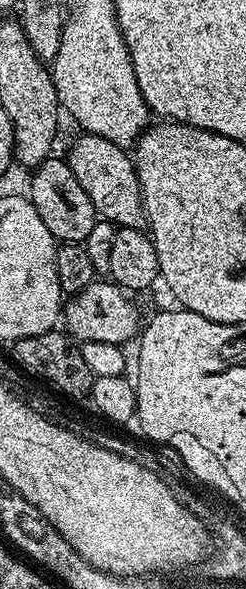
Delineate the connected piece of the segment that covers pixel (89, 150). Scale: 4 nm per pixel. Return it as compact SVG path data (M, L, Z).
M87 132L79 135L67 153L67 160L73 169L73 175L81 184L81 189L88 194L89 201L93 202L96 214L114 224L116 228L142 230L146 226L146 215L132 156L124 148L113 145L103 137Z

